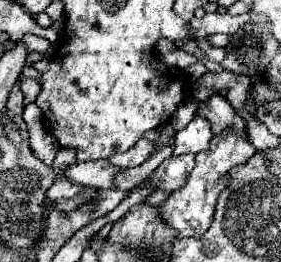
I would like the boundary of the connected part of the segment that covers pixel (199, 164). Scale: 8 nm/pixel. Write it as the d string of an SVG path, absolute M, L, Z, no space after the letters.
M224 129L220 135L214 135L214 139L210 141L210 149L196 155L196 165L188 175L186 185L172 191L168 199L160 205L160 209L164 209L164 221L168 221L168 225L172 225L178 231L178 237L196 237L210 227L216 197L224 189L228 171L248 161L254 153L256 149L250 143L250 139L244 135L236 135L232 129Z

